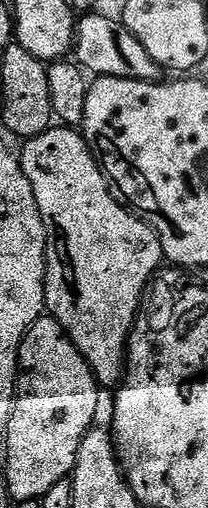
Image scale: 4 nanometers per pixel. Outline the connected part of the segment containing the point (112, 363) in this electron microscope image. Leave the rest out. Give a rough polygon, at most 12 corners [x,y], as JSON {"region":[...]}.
{"region":[[82,132],[18,159],[53,243],[46,312],[114,390],[165,261]]}

